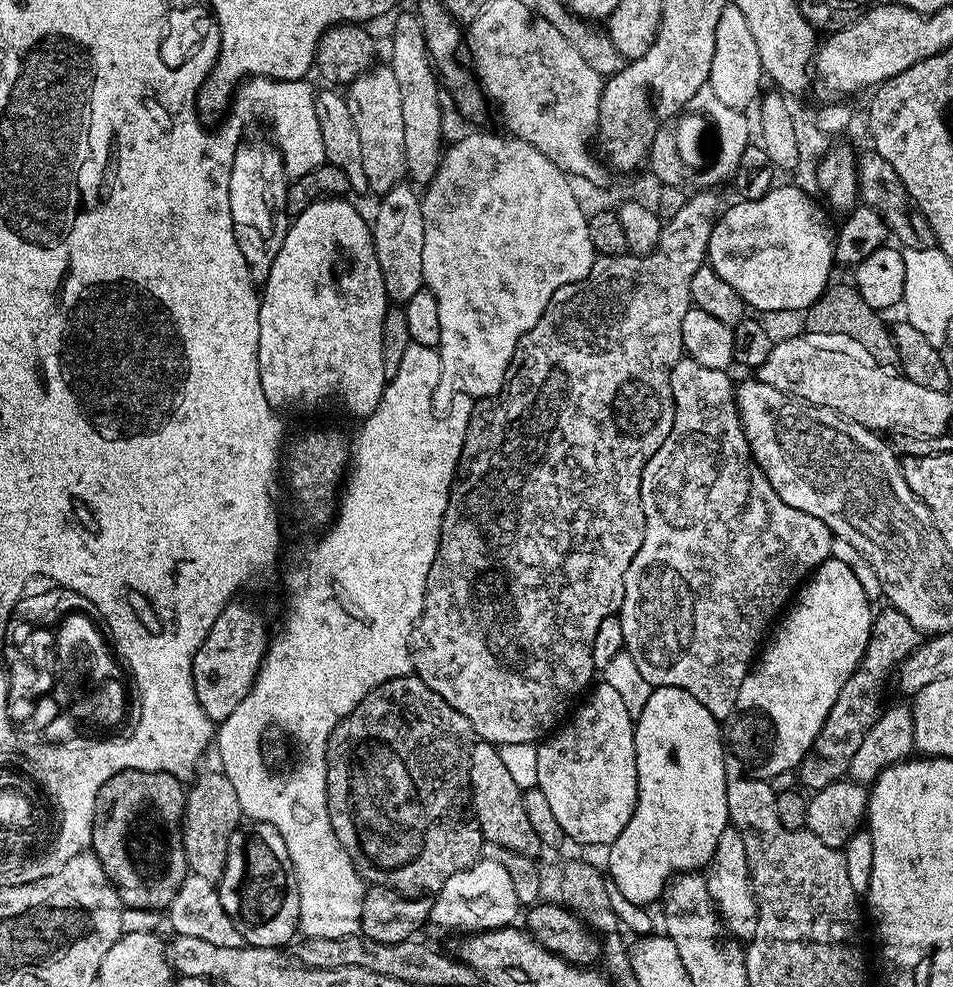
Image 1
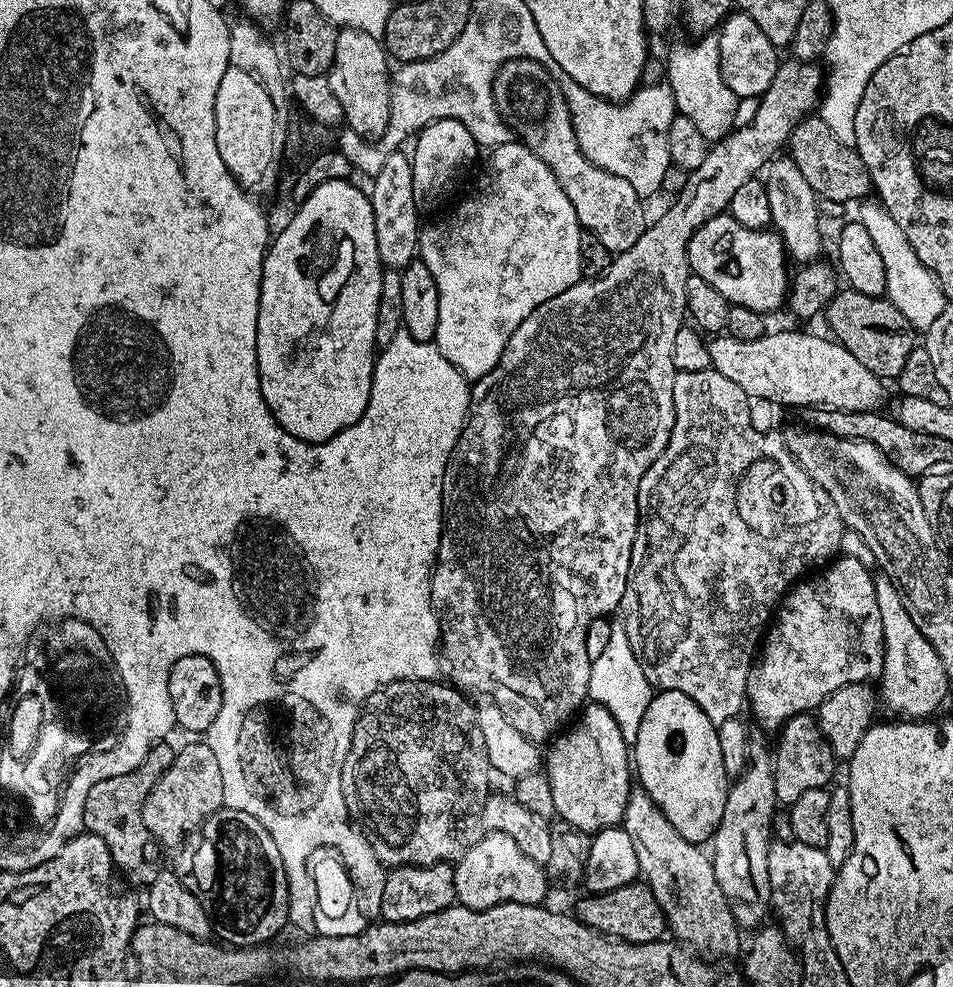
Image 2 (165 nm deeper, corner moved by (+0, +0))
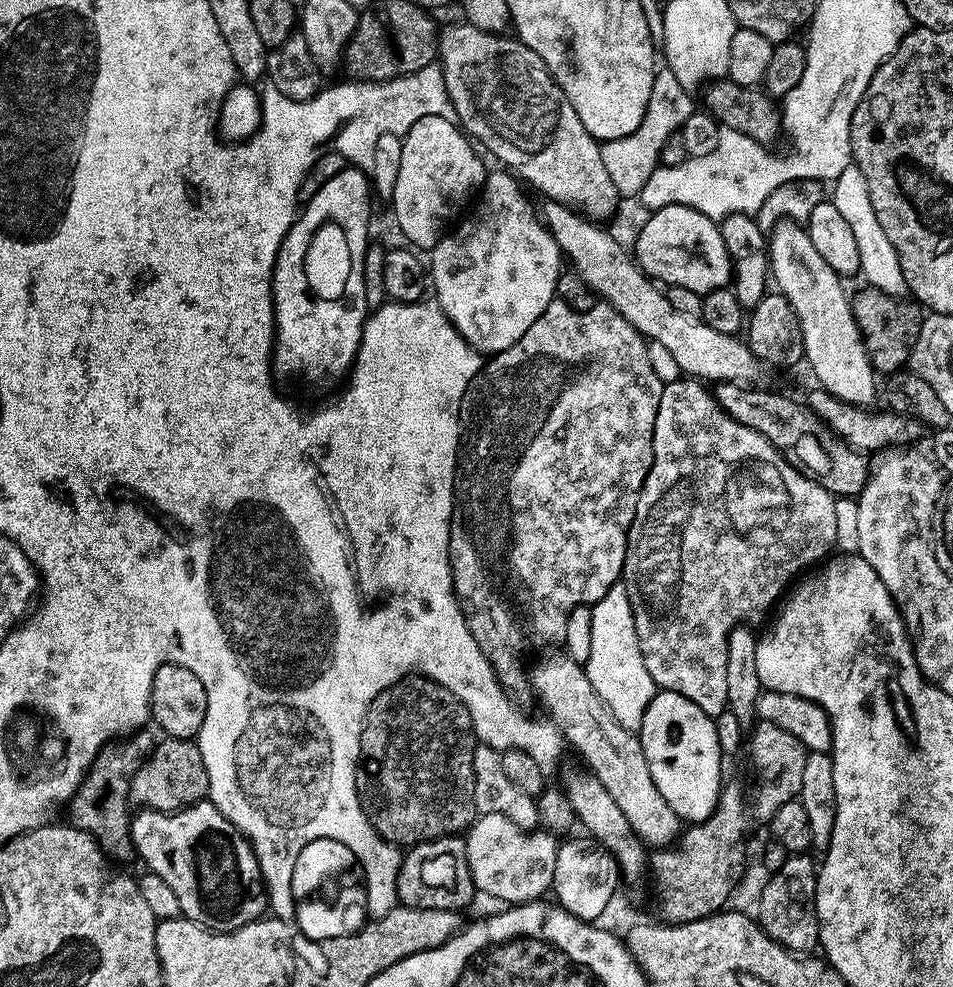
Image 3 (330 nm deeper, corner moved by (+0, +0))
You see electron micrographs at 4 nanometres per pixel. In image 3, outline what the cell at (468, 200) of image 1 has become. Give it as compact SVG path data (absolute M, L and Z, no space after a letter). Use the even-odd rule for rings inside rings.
M489 171L485 175L484 186L478 193L480 205L476 209L473 207L430 249L430 288L433 293L436 291L434 299L458 334L481 354L495 354L514 346L514 342L542 318L546 306L557 299L557 284L562 273L560 247L537 209L535 212L531 202L524 197L521 181L511 171L499 171Z

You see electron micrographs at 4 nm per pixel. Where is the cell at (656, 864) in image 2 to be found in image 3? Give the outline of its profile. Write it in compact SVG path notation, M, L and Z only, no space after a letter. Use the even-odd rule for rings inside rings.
M563 651L544 656L530 668L530 688L540 699L556 729L565 741L585 760L587 771L610 790L610 798L618 802L618 810L626 814L626 822L648 846L668 846L681 835L682 821L670 810L666 798L658 794L654 778L650 778L650 766L646 766L646 754L636 732L627 732L608 712L598 698L594 686L590 686L587 671L575 664Z

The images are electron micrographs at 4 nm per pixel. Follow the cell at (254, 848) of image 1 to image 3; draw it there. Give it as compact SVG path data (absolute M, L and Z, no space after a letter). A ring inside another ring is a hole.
M199 800L174 813L151 810L137 813L130 820L135 855L144 859L143 867L147 871L158 874L158 878L162 878L162 882L168 883L170 890L174 890L183 919L192 920L212 932L233 932L265 915L268 894L252 845L248 837L238 831L211 800Z

